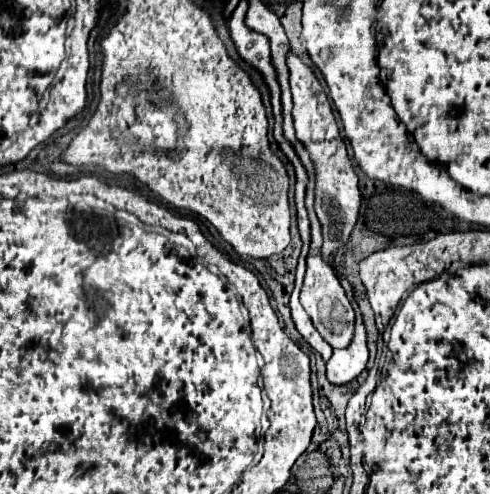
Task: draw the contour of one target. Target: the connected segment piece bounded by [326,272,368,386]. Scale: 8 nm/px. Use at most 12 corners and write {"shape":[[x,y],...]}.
{"shape":[[336,272],[356,312],[350,346],[326,362],[332,384],[348,384],[368,362],[366,328],[350,280]]}

